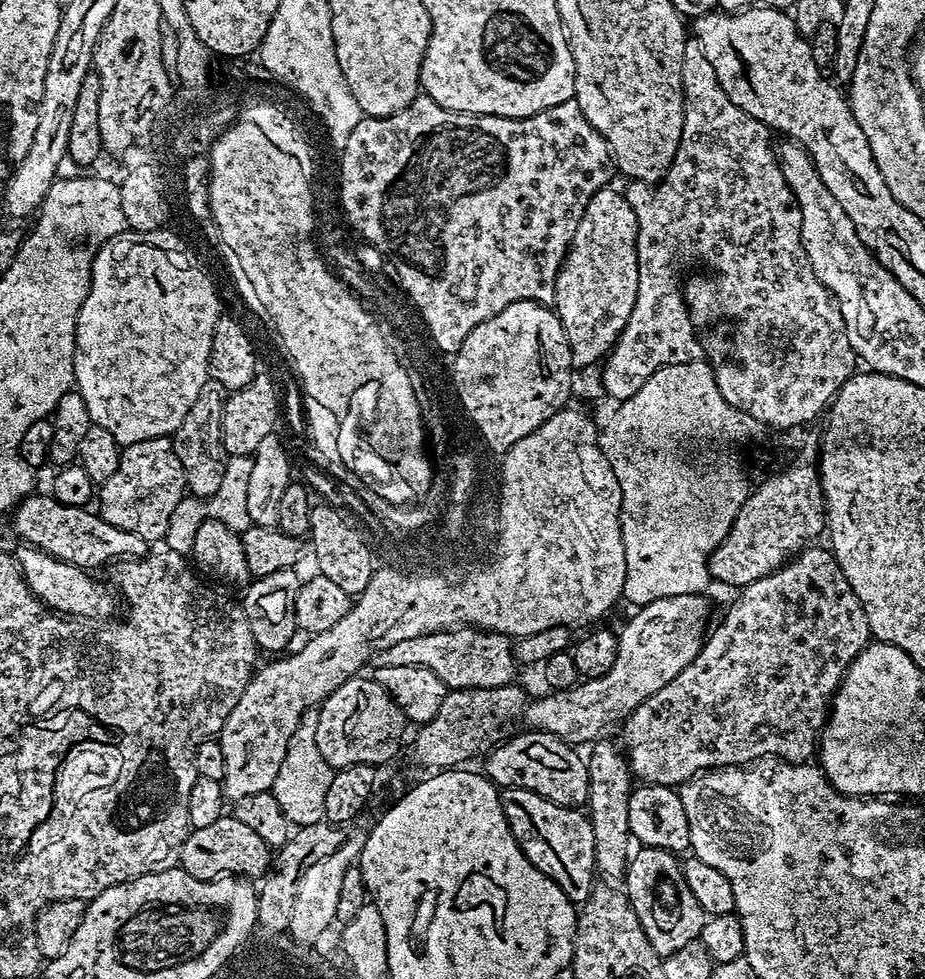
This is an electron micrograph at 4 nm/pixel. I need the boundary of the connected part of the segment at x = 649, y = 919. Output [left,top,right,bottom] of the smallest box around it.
[627,847,706,957]

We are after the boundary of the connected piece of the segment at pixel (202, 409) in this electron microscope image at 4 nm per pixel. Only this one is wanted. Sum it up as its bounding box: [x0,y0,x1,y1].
[171,378,226,498]

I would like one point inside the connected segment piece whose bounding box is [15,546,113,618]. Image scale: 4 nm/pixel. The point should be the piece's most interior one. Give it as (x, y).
(73, 592)

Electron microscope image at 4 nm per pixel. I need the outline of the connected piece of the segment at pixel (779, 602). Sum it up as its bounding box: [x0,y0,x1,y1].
[622,546,870,788]

